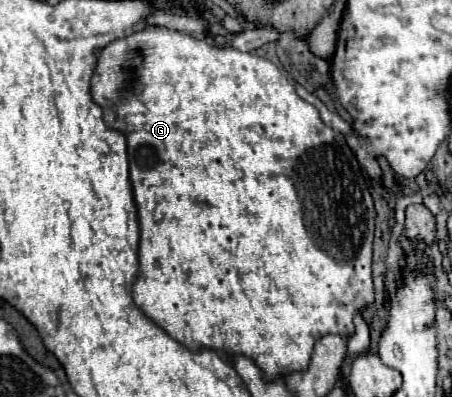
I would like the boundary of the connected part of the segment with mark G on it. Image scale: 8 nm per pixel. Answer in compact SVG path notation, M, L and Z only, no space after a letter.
M147 26L141 32L135 32L127 38L119 38L113 40L111 44L107 44L101 54L99 54L99 62L97 68L93 72L91 78L91 98L95 104L99 104L105 112L105 120L107 126L111 126L113 130L119 130L121 134L127 134L127 154L129 154L129 178L133 184L133 198L137 204L137 216L139 216L139 274L137 280L133 284L133 300L135 304L157 324L161 326L173 340L185 344L189 350L199 350L199 348L211 348L217 352L225 352L225 354L243 354L253 358L253 362L265 372L265 376L271 380L275 376L281 374L289 374L295 370L305 370L311 358L311 350L317 338L321 338L323 334L345 334L351 336L353 334L353 316L357 310L361 310L365 304L373 302L373 282L371 282L371 246L373 246L373 220L375 220L375 208L373 208L373 200L363 176L363 170L355 158L355 154L351 152L351 148L347 146L345 138L341 134L335 134L319 116L319 110L311 104L307 104L303 98L299 98L295 94L295 86L293 82L275 66L271 64L267 58L261 58L253 52L241 52L235 50L231 46L223 48L217 46L217 42L213 40L213 36L203 36L203 38L195 38L189 34L183 34L179 30L171 30L171 28L163 28L163 26Z

